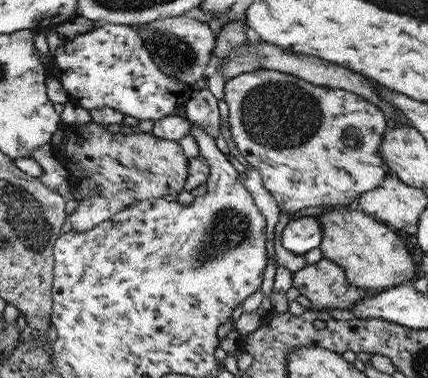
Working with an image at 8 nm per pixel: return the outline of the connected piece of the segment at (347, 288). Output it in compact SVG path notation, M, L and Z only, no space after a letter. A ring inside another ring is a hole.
M322 258L316 265L307 265L293 274L293 286L312 303L311 308L317 311L326 308L352 310L358 302L384 291L356 287L348 281L346 270Z

